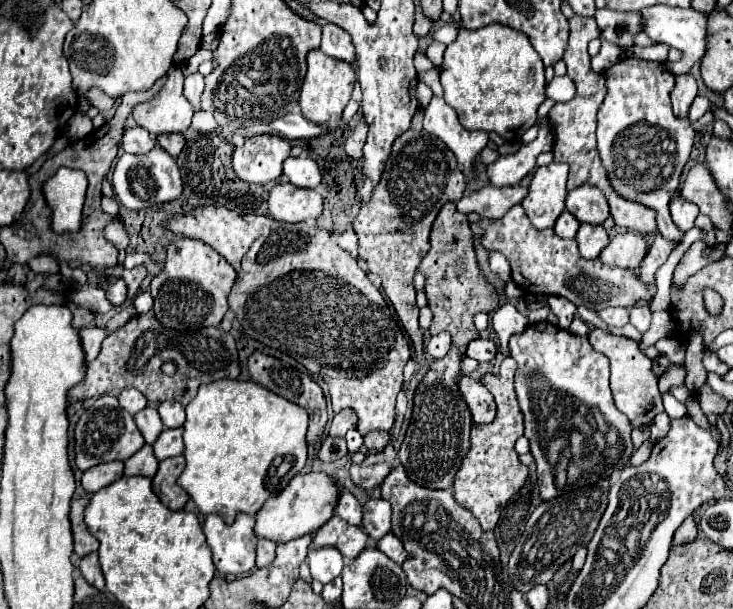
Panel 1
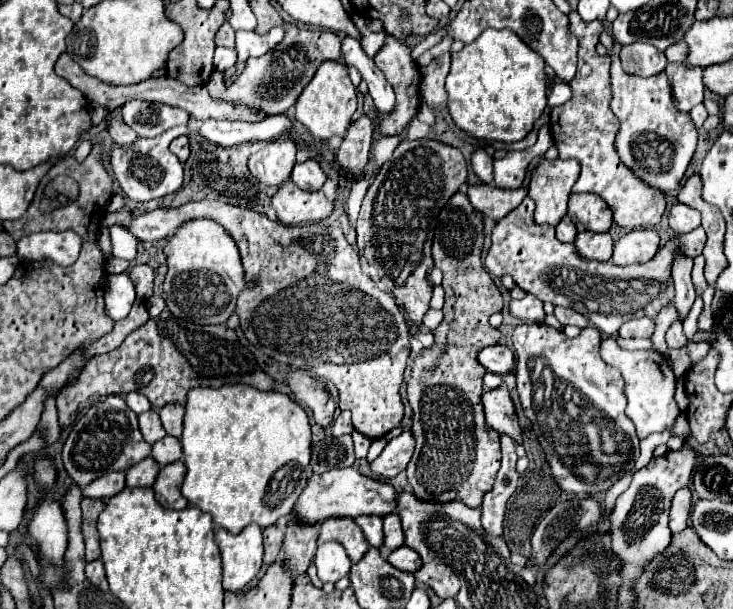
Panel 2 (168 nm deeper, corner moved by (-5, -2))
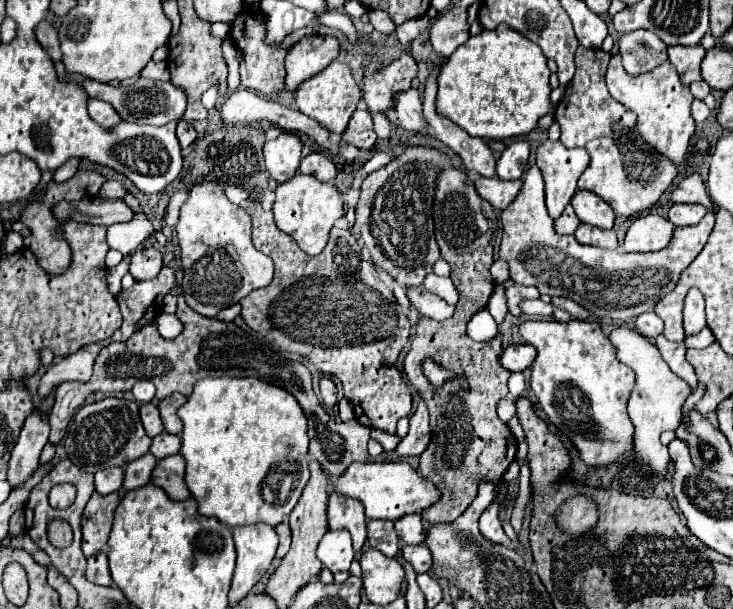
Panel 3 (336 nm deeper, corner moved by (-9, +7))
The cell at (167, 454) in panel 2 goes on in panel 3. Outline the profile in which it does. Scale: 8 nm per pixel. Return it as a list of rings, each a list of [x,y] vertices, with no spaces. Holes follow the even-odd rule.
[[[162,432],[162,434],[158,434],[156,438],[152,438],[150,452],[152,452],[158,460],[160,460],[160,458],[166,458],[166,456],[170,456],[170,454],[176,454],[176,452],[180,452],[180,438],[174,436],[174,434]]]

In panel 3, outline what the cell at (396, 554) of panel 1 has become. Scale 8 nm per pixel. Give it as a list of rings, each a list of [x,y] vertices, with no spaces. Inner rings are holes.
[[[424,544],[404,546],[402,548],[402,558],[412,564],[412,568],[416,570],[416,574],[428,572],[430,566],[432,566],[432,554],[430,554],[430,550]]]

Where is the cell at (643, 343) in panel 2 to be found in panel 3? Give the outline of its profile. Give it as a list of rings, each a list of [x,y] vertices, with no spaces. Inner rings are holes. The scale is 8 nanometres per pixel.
[[[660,334],[660,336],[656,338],[656,348],[660,350],[660,354],[662,354],[662,358],[666,360],[666,364],[670,366],[670,370],[676,372],[682,380],[686,380],[686,382],[690,384],[692,392],[696,392],[696,388],[698,388],[698,378],[696,378],[696,374],[694,374],[692,364],[684,358],[684,352],[686,352],[684,342],[670,342],[670,340],[666,340],[666,338]]]

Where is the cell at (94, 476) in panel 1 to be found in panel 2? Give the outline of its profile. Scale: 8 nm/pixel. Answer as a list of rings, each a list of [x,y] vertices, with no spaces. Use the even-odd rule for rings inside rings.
[[[108,473],[96,481],[92,481],[90,485],[86,485],[82,489],[84,497],[90,497],[90,499],[110,499],[114,497],[116,493],[120,493],[124,489],[124,473]]]

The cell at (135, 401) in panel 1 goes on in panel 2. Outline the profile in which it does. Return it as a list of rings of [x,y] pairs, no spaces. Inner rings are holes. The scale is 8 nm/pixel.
[[[136,391],[126,395],[126,405],[128,405],[128,407],[134,411],[134,413],[138,413],[138,415],[150,409],[150,401],[148,401],[148,399],[146,399],[142,393],[136,393]]]

